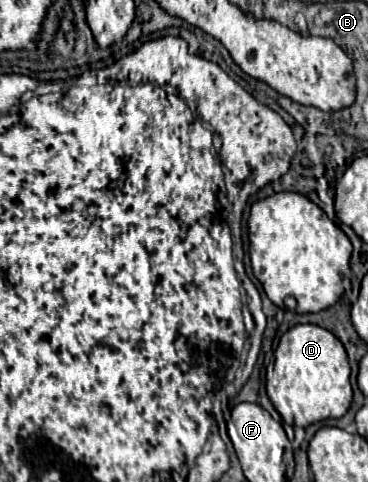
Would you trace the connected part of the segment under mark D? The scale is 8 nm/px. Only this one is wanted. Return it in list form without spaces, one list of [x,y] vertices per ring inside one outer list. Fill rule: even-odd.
[[[294,325],[290,327],[282,337],[274,350],[271,363],[266,367],[266,391],[274,405],[274,409],[280,413],[282,421],[294,427],[308,427],[316,421],[324,421],[330,417],[342,417],[350,403],[352,403],[352,387],[350,387],[350,365],[346,351],[342,343],[326,329],[318,325]]]

